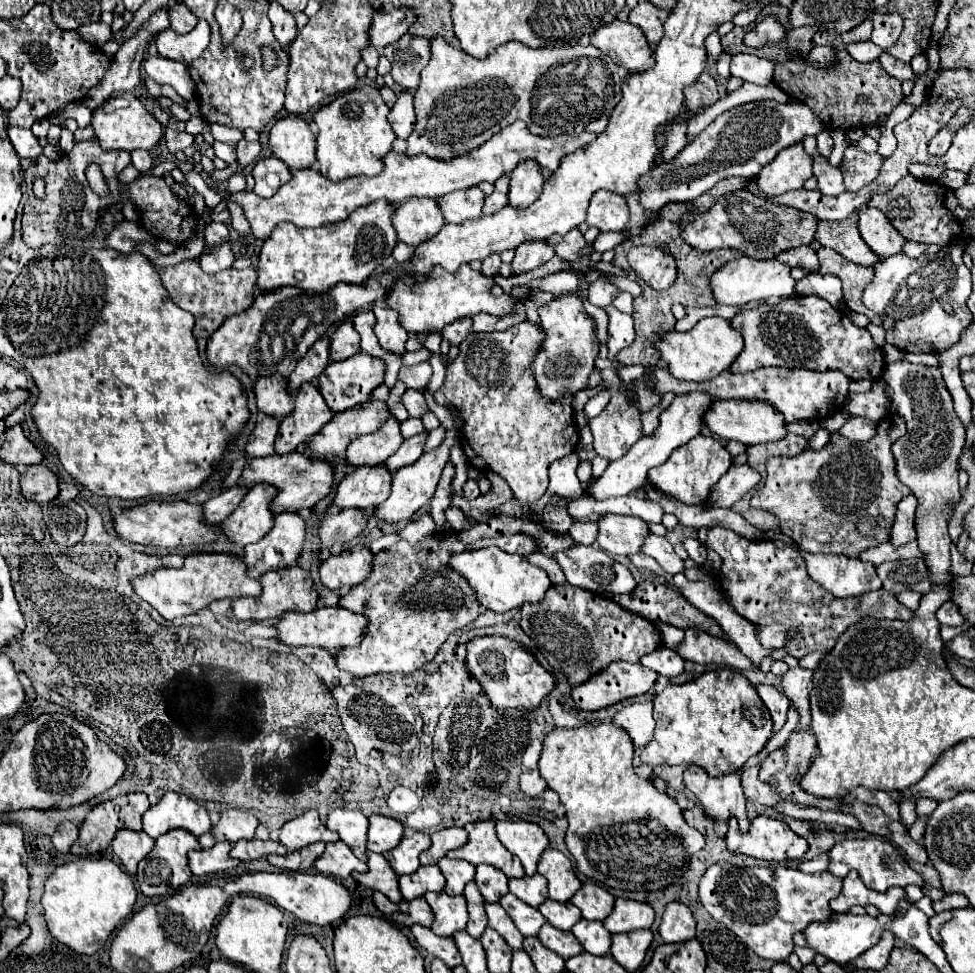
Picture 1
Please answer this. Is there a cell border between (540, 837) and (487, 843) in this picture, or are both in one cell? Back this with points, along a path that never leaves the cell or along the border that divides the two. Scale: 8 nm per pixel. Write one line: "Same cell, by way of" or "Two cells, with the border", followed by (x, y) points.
Two cells, with the border (496, 820), (498, 840), (501, 841), (507, 851), (518, 857), (526, 876)

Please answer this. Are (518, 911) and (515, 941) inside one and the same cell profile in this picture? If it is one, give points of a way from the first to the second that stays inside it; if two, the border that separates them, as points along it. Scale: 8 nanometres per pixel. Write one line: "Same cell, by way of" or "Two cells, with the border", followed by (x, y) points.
Two cells, with the border (499, 902), (524, 938)

